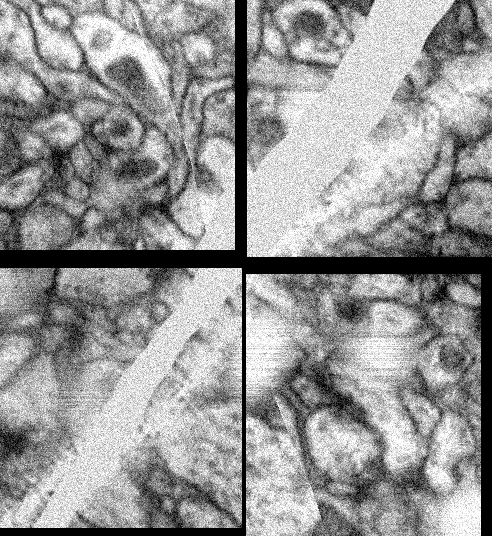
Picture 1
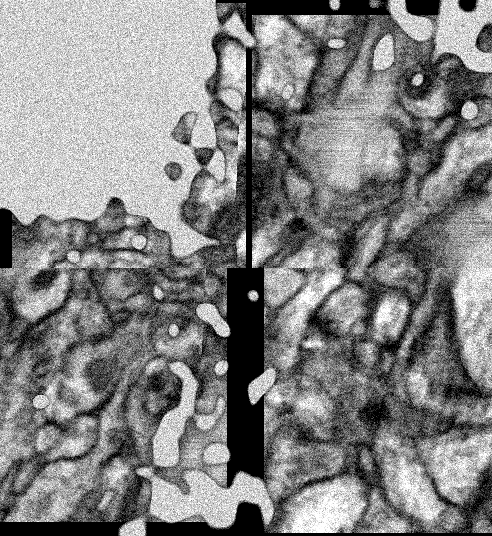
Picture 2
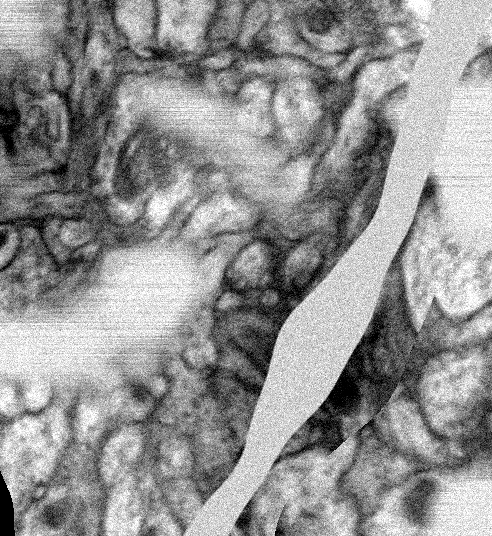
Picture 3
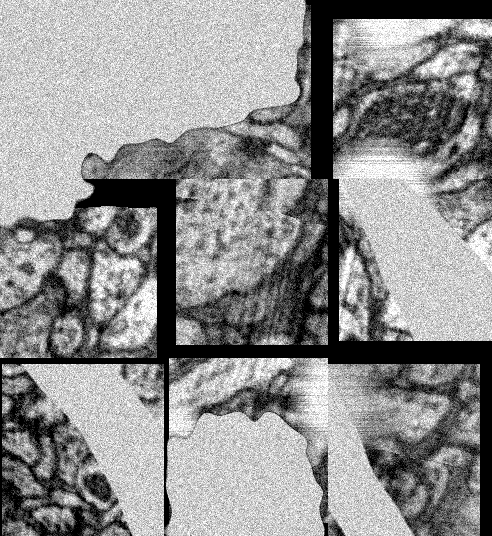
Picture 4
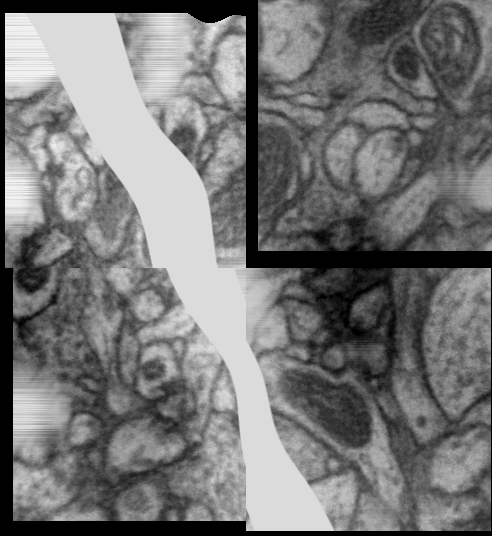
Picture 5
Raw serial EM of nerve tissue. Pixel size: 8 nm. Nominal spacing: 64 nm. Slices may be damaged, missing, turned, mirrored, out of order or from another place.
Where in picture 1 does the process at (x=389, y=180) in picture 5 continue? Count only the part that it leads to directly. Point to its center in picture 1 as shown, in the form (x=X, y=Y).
(x=392, y=319)

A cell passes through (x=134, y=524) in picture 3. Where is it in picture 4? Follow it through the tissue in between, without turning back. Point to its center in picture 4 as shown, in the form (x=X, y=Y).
(x=141, y=317)

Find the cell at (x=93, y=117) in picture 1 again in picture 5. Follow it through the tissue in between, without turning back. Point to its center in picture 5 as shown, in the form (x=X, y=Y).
(x=129, y=348)

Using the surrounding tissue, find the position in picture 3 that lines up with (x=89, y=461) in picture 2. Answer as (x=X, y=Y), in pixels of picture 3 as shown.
(x=52, y=414)

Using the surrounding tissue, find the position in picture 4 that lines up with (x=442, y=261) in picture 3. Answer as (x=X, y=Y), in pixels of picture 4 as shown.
(x=245, y=241)

